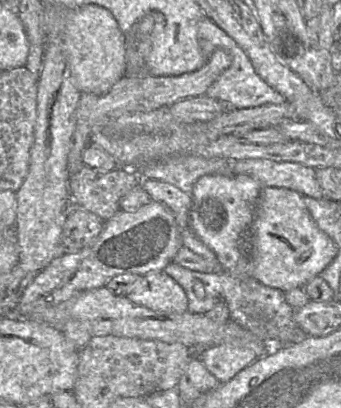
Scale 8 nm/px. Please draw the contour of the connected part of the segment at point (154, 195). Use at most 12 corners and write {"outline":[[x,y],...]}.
{"outline":[[143,179],[151,200],[172,211],[186,229],[192,206],[190,194],[161,180]]}

